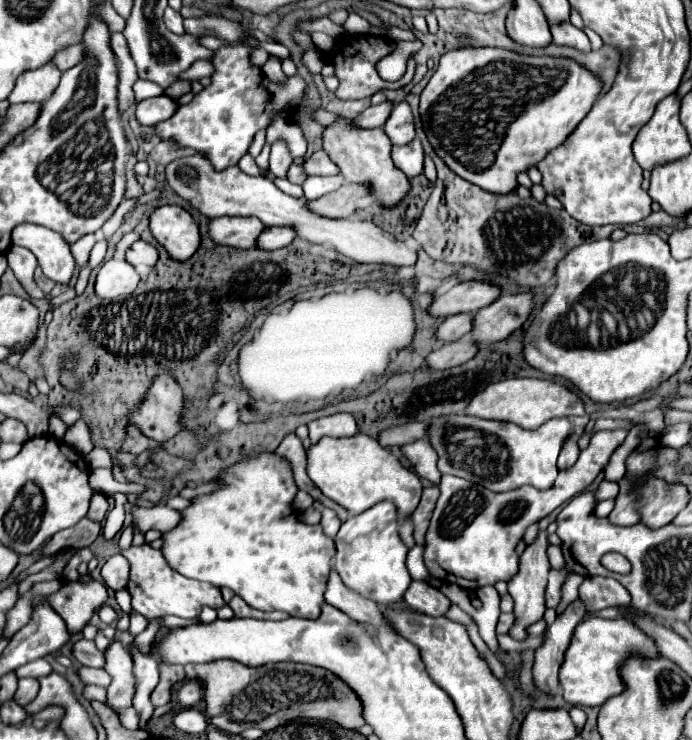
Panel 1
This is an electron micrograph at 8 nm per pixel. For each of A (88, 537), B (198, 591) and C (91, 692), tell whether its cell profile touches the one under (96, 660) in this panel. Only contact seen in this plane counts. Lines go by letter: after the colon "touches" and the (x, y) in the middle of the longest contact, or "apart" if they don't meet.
A: apart
B: apart
C: apart

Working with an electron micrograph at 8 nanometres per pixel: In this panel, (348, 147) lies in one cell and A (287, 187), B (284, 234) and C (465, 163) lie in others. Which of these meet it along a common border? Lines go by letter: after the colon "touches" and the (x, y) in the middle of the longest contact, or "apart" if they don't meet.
A: apart
B: apart
C: apart

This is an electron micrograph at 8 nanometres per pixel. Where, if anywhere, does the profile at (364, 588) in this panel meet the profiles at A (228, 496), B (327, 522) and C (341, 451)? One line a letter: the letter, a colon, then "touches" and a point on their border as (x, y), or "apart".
A: touches (334, 553)
B: touches (337, 530)
C: touches (377, 503)

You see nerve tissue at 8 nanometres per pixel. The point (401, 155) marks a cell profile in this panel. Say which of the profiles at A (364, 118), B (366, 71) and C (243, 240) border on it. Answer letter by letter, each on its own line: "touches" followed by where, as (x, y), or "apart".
A: apart
B: apart
C: apart

